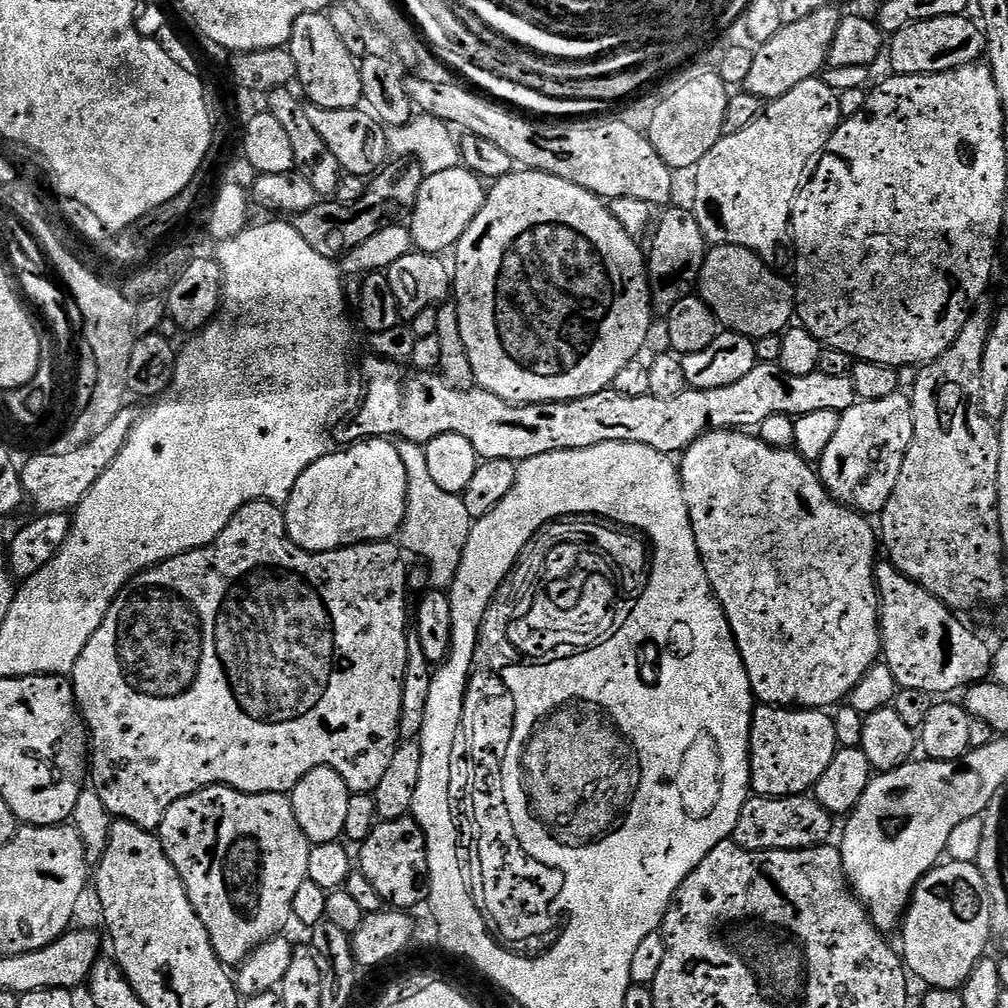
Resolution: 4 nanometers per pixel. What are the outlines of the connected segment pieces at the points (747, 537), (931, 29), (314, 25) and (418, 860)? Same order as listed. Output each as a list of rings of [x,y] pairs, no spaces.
[[[717,428],[709,430],[700,436],[689,446],[682,454],[682,459],[678,464],[680,470],[680,481],[684,483],[684,493],[686,494],[686,506],[690,510],[690,518],[694,526],[694,538],[698,542],[698,554],[704,563],[706,570],[706,578],[710,582],[713,594],[716,595],[716,601],[722,606],[722,610],[726,614],[726,618],[732,627],[732,633],[736,639],[738,650],[742,654],[742,662],[746,666],[746,674],[750,678],[750,686],[752,687],[753,697],[761,705],[775,706],[777,708],[815,708],[817,710],[832,710],[837,706],[843,705],[847,701],[848,695],[854,690],[854,686],[858,686],[858,682],[862,682],[862,678],[870,671],[873,666],[881,659],[882,656],[882,635],[880,633],[880,593],[876,590],[876,565],[878,557],[876,557],[876,548],[878,552],[878,532],[867,515],[863,512],[856,511],[855,508],[849,508],[846,504],[841,504],[839,500],[828,492],[828,487],[820,480],[819,471],[809,461],[805,460],[799,452],[792,448],[775,448],[768,445],[766,441],[760,439],[759,435],[753,434],[748,430],[737,430],[734,428]]]
[[[967,15],[930,18],[930,22],[914,22],[891,33],[886,44],[886,60],[888,56],[891,71],[898,76],[929,76],[977,63],[986,52],[984,30],[977,21],[975,24],[968,19]]]
[[[307,12],[294,22],[290,47],[294,54],[296,80],[304,87],[303,95],[308,104],[317,104],[326,110],[346,110],[361,107],[364,99],[362,78],[357,57],[346,50],[342,38],[330,26],[323,12]]]
[[[411,815],[397,820],[380,820],[375,830],[359,845],[358,871],[378,890],[385,905],[396,910],[413,910],[427,901],[430,891],[428,882],[428,847],[424,832]]]

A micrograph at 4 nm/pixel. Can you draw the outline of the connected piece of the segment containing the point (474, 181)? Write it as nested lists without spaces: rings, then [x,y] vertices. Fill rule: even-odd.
[[[465,166],[442,170],[433,176],[425,175],[422,190],[418,190],[416,208],[410,217],[413,245],[421,252],[431,252],[433,254],[444,254],[447,248],[448,251],[455,249],[456,243],[462,238],[462,234],[466,234],[470,222],[474,222],[478,210],[482,210],[485,195],[485,181]]]

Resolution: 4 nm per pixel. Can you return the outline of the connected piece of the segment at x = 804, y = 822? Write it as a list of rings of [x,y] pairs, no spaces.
[[[749,795],[742,806],[742,814],[738,814],[738,826],[734,839],[738,846],[751,852],[773,852],[774,850],[794,850],[795,848],[817,848],[819,844],[829,843],[832,836],[834,817],[831,812],[819,804],[815,795],[802,796],[758,796]]]

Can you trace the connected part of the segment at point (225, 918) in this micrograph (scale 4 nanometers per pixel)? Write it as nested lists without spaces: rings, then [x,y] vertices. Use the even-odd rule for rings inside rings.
[[[215,784],[213,788],[203,788],[178,802],[174,802],[170,806],[170,810],[166,810],[166,818],[162,818],[158,835],[162,846],[166,850],[166,858],[170,858],[170,862],[174,862],[174,870],[178,870],[178,874],[186,886],[186,894],[198,914],[198,918],[202,918],[202,926],[206,926],[206,930],[212,939],[214,950],[225,966],[243,964],[254,949],[262,946],[268,940],[273,940],[274,937],[281,935],[285,931],[284,927],[290,924],[292,920],[294,894],[298,890],[298,886],[302,886],[302,882],[308,879],[310,850],[312,849],[312,844],[306,838],[302,826],[298,826],[298,818],[294,818],[292,801],[287,795],[278,792],[274,794],[246,794],[233,788],[224,788],[221,784]]]

